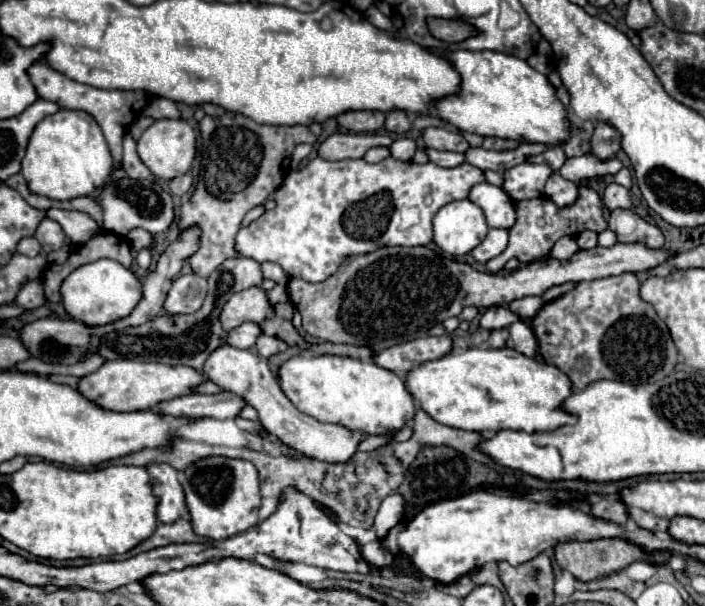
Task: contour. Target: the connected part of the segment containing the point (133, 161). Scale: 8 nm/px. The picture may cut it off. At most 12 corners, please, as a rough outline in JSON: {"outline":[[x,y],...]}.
{"outline":[[123,139],[123,169],[131,179],[147,179],[151,171],[135,151],[135,139]]}

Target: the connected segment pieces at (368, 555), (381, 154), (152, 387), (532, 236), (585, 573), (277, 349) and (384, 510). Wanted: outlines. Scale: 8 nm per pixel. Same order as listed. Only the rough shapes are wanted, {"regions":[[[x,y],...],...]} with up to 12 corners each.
{"regions":[[[383,539],[363,545],[361,553],[375,569],[389,567],[393,553]],[[373,147],[365,153],[367,163],[379,163],[389,157],[389,149]],[[105,361],[77,391],[105,411],[187,395],[191,367]],[[579,187],[577,203],[551,199],[515,203],[509,245],[485,263],[499,273],[549,257],[563,235],[607,229],[601,199]],[[623,539],[559,543],[555,559],[579,581],[593,581],[633,561],[665,565]],[[261,335],[257,351],[261,357],[287,351],[287,343],[277,337]],[[401,495],[383,499],[373,524],[385,537],[401,521]]]}

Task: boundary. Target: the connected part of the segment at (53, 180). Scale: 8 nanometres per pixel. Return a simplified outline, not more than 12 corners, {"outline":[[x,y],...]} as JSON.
{"outline":[[59,109],[33,129],[21,173],[65,201],[113,159],[97,121]]}

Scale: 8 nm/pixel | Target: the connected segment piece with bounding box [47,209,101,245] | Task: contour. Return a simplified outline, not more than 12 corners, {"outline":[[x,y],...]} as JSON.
{"outline":[[49,209],[47,217],[61,223],[73,245],[101,233],[91,215]]}

